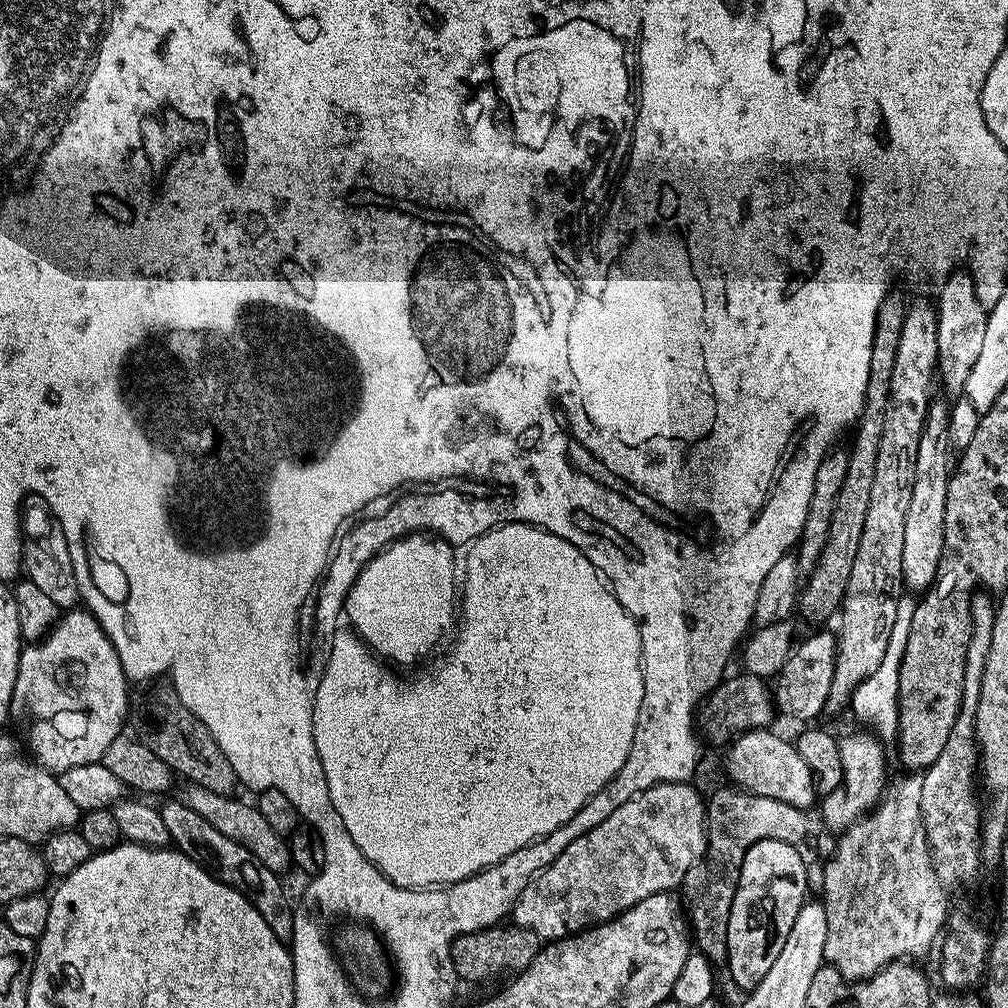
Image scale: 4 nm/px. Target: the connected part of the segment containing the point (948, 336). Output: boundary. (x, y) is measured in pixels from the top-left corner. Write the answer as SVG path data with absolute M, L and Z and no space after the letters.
M956 270L947 277L940 288L940 301L935 301L936 325L938 326L938 376L944 379L944 388L948 392L963 393L966 378L974 370L974 362L982 350L982 341L986 335L986 322L989 309L976 297L975 279L967 271Z

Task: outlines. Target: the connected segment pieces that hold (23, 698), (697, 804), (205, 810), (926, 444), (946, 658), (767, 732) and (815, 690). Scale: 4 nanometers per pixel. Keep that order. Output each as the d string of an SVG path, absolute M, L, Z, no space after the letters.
M80 606L65 611L48 629L44 639L20 649L18 678L14 682L10 716L16 719L17 726L28 739L26 748L31 759L53 774L65 772L74 766L101 763L106 750L110 750L110 742L114 742L114 738L125 731L130 707L128 684L130 680L124 675L118 650L96 617Z
M688 782L650 786L645 792L630 798L630 802L622 802L622 806L618 806L618 810L614 810L606 822L598 822L594 830L574 838L574 842L570 842L570 846L566 846L566 850L562 850L562 854L550 862L550 866L543 868L516 899L510 913L511 919L516 919L515 927L524 932L533 932L544 942L561 940L614 919L642 902L642 898L679 889L690 866L703 858L708 845L706 800L692 786Z
M197 784L191 785L187 789L189 792L182 796L185 804L190 806L190 810L194 810L194 814L202 814L202 818L206 818L206 822L210 822L210 826L214 826L214 830L218 830L221 834L226 834L226 838L234 838L234 842L238 842L242 846L246 846L246 850L250 850L250 854L254 854L254 858L258 858L258 862L262 862L262 866L270 866L270 870L274 870L277 874L284 874L287 868L292 864L292 856L288 852L288 840L279 836L266 822L266 818L262 818L262 814L257 810L255 803L244 800L235 800L235 795L214 794L214 790L206 790Z
M933 399L928 417L918 442L918 466L914 470L914 495L910 498L910 510L906 510L906 530L902 542L902 574L905 589L920 594L932 587L938 560L942 555L943 527L945 525L947 484L950 475L948 452L949 401Z
M925 591L915 601L913 622L910 625L910 634L906 641L905 654L902 656L901 670L898 674L897 730L894 737L895 743L900 743L900 760L908 770L926 770L942 754L942 746L946 746L946 738L950 738L950 730L954 730L954 722L960 713L962 690L964 689L964 659L966 650L970 646L972 637L972 598L966 596L964 606L958 608L936 608L938 612L932 614L926 608L927 598L930 593Z
M748 729L735 737L727 747L726 770L743 791L756 796L775 798L795 808L811 809L817 799L813 772L798 754L795 745L771 729Z
M816 630L813 636L808 636L804 641L797 643L793 647L792 654L788 661L782 666L779 676L774 680L774 704L784 716L793 716L796 720L808 720L804 722L812 722L816 715L828 704L828 695L830 694L830 682L834 678L834 666L836 665L836 642L837 637L832 636L828 632L820 632L824 630Z

